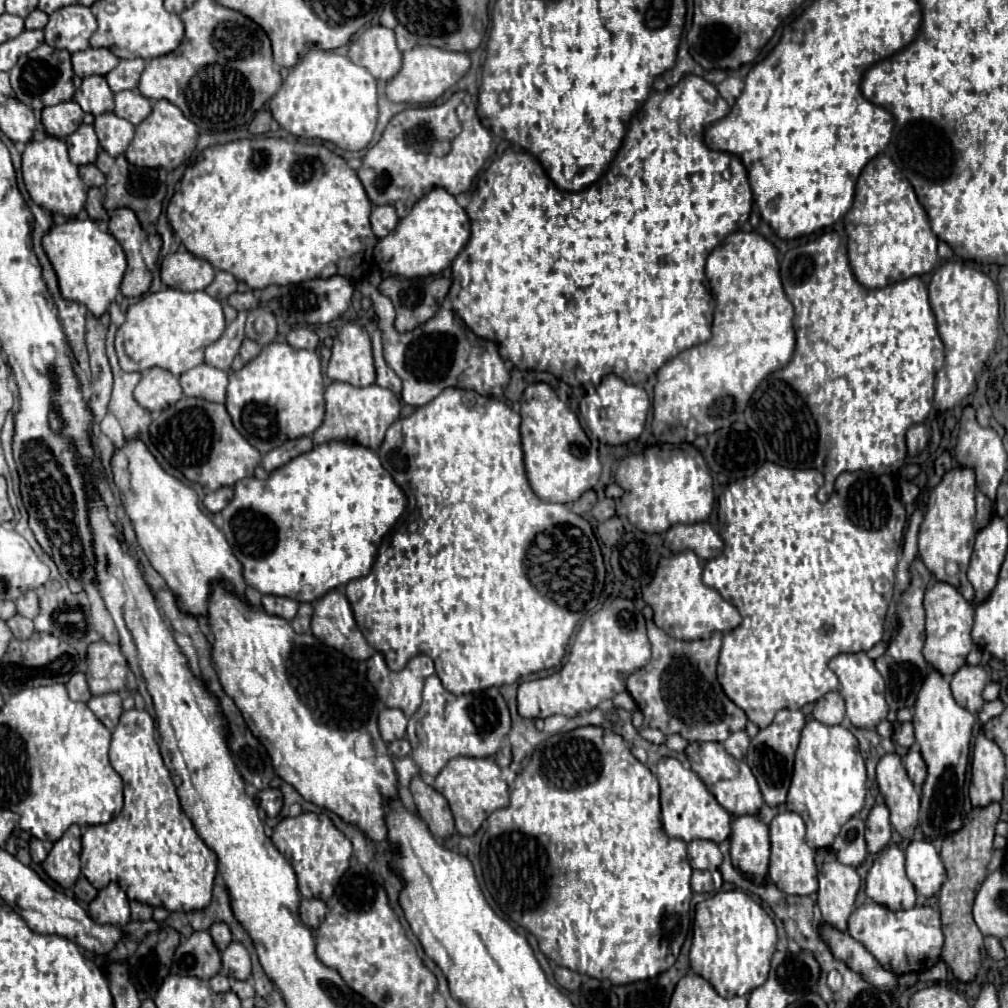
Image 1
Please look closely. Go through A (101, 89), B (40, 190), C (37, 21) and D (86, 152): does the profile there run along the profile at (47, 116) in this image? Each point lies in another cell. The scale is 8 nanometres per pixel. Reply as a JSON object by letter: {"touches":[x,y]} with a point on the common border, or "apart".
{"A":{"touches":[79,105]},"B":{"touches":[57,137]},"C":"apart","D":{"touches":[74,131]}}

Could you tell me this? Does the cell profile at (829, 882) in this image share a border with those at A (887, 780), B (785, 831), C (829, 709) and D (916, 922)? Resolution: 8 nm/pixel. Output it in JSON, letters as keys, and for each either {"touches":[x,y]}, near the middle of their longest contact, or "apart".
{"A":"apart","B":{"touches":[817,871]},"C":"apart","D":{"touches":[848,919]}}

